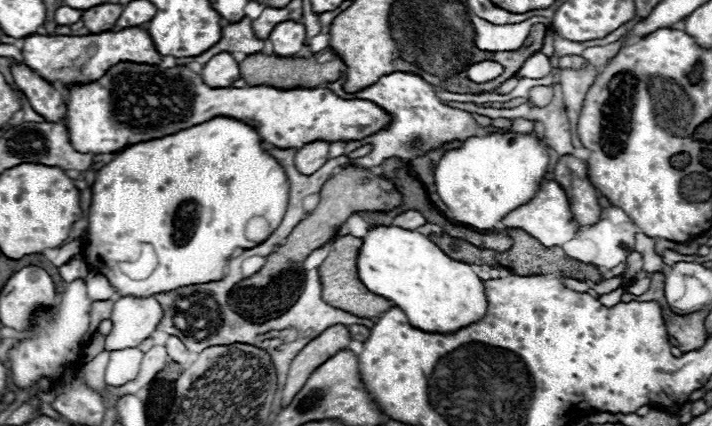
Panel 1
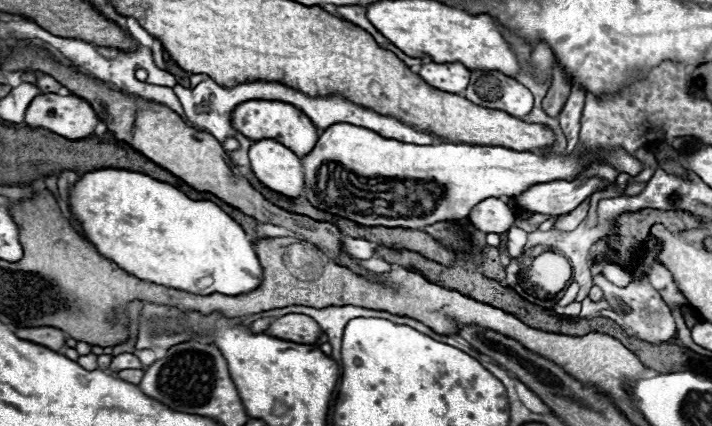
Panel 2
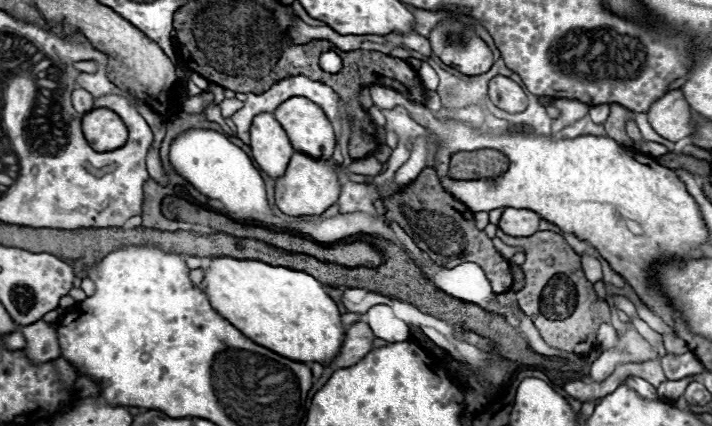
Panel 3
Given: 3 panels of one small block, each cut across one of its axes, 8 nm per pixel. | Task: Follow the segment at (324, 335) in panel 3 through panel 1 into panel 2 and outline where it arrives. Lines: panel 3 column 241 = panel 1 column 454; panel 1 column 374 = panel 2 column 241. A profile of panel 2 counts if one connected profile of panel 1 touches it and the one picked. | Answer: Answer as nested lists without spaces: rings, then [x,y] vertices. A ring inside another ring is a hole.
[[[104,168],[104,170],[96,170],[96,172],[88,172],[84,174],[76,186],[72,188],[70,192],[70,210],[74,214],[74,218],[82,224],[82,236],[86,240],[90,240],[98,252],[106,258],[110,258],[112,262],[116,262],[122,270],[126,270],[128,274],[140,278],[140,280],[148,280],[148,282],[156,282],[156,284],[162,284],[162,286],[168,286],[168,288],[176,288],[176,290],[184,290],[184,292],[192,292],[192,294],[200,294],[200,296],[208,296],[208,294],[226,294],[226,296],[238,296],[238,294],[248,294],[252,290],[256,290],[262,280],[264,280],[264,270],[260,266],[260,260],[256,256],[256,250],[254,250],[254,244],[252,240],[246,236],[246,232],[242,230],[240,224],[236,224],[224,210],[220,210],[214,202],[208,202],[208,200],[192,200],[188,198],[184,192],[180,192],[178,188],[166,184],[166,182],[160,182],[148,174],[140,174],[140,172],[128,172],[128,170],[114,170],[114,168]]]

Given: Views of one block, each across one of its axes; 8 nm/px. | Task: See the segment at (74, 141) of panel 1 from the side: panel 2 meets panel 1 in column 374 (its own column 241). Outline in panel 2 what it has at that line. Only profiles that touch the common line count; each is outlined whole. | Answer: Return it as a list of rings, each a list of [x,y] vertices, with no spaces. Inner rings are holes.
[[[278,100],[242,102],[232,112],[232,126],[240,134],[246,134],[246,138],[250,138],[250,140],[274,138],[274,140],[282,142],[284,146],[290,146],[290,150],[294,150],[294,154],[298,154],[300,158],[304,158],[314,148],[314,142],[318,140],[318,128],[314,126],[314,122],[296,106],[286,104],[286,102],[278,102]]]

